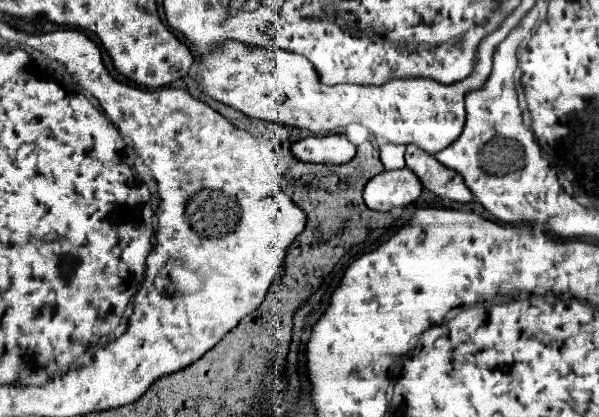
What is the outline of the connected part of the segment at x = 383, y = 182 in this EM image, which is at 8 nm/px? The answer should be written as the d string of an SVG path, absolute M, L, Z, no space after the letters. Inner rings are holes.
M403 168L393 172L381 172L379 176L371 178L365 186L363 198L371 210L389 212L391 208L403 208L413 204L421 196L421 182L419 178Z

